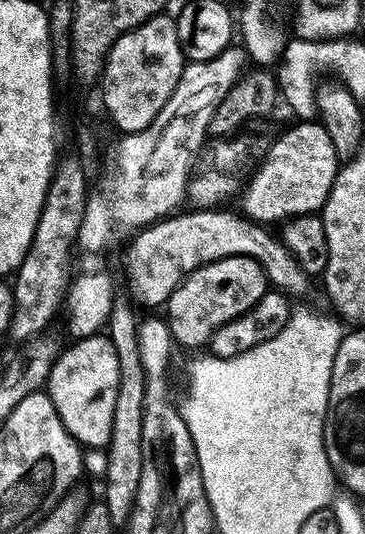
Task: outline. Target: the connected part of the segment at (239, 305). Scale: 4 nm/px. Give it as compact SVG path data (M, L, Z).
M227 257L203 265L193 270L189 274L189 279L178 285L165 304L165 311L167 311L165 317L169 322L171 336L178 344L180 341L181 344L195 349L198 345L205 344L210 337L212 340L217 333L216 326L195 325L195 301L199 304L205 320L215 321L220 317L220 322L226 323L251 312L268 289L269 280L261 265L253 258Z

